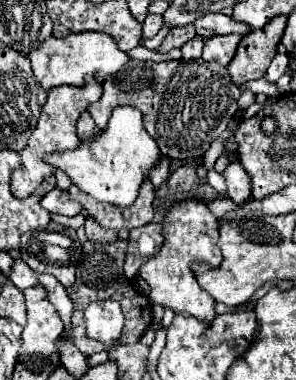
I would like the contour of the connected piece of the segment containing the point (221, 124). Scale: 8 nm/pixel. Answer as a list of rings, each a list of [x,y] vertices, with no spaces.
[[[204,59],[128,63],[116,77],[106,79],[102,87],[102,97],[88,107],[88,113],[100,129],[106,129],[114,107],[136,107],[144,113],[146,131],[158,141],[160,151],[178,161],[198,159],[208,151],[212,141],[226,131],[230,117],[238,109],[240,97],[240,89],[232,83],[226,67],[210,65]]]

